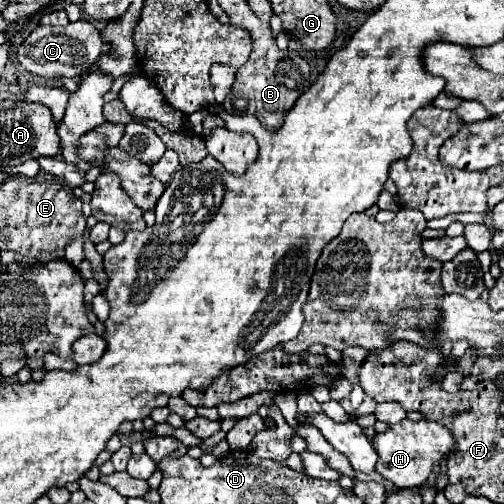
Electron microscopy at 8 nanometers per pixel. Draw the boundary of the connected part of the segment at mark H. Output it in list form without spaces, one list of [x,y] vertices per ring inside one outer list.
[[[404,418],[402,422],[390,426],[386,432],[376,434],[374,438],[374,450],[378,452],[378,474],[382,474],[386,480],[396,484],[398,488],[418,488],[422,486],[432,470],[440,466],[456,448],[456,442],[452,434],[432,420],[420,420],[412,422]]]

